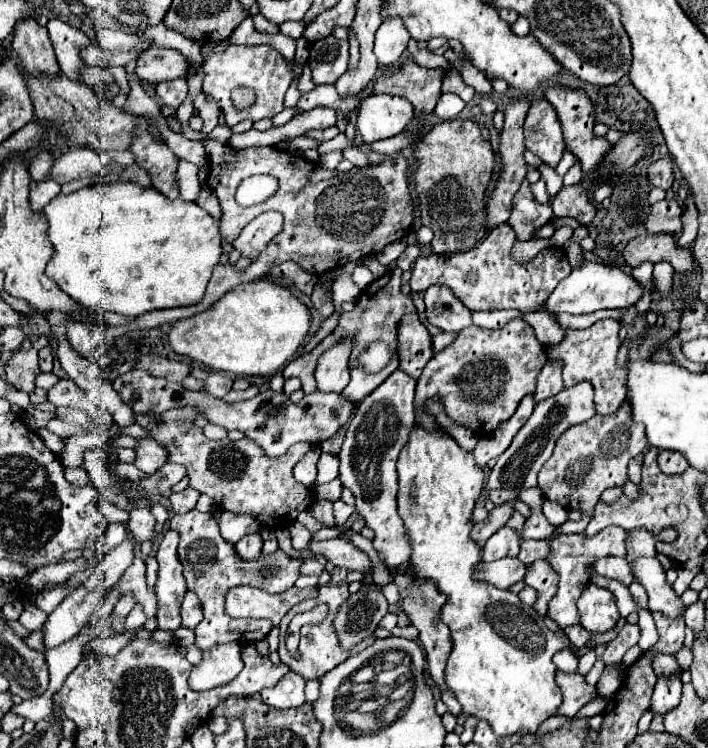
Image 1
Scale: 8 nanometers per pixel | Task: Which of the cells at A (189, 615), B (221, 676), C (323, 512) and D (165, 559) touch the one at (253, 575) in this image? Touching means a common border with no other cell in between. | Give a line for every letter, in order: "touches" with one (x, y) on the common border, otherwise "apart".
A: touches (200, 605)
B: touches (223, 643)
C: apart
D: touches (179, 559)

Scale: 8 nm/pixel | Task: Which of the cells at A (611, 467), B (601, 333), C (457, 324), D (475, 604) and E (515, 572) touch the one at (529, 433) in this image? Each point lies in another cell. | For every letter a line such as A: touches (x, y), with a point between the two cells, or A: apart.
A: touches (555, 445)
B: touches (593, 390)
C: apart
D: touches (481, 493)
E: apart

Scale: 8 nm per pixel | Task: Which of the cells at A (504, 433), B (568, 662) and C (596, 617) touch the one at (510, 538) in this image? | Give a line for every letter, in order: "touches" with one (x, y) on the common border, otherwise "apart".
A: apart
B: apart
C: apart

